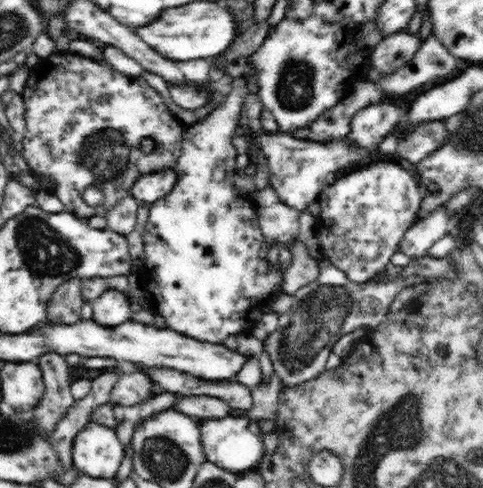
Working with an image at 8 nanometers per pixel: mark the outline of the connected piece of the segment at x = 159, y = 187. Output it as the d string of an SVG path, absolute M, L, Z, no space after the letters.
M174 168L149 173L141 176L141 179L137 179L137 182L131 186L130 194L137 200L154 203L161 197L165 197L166 193L171 192L171 188L177 180Z

